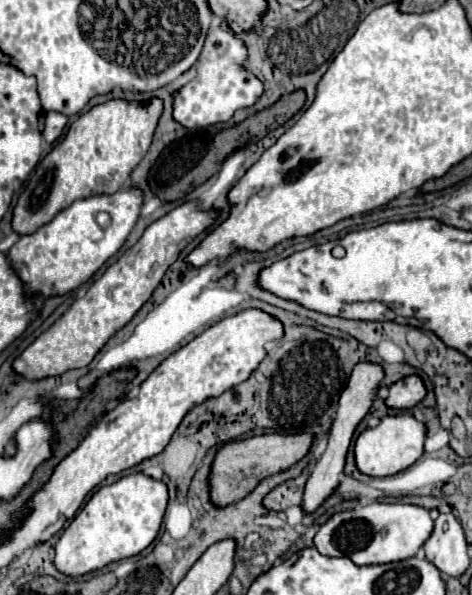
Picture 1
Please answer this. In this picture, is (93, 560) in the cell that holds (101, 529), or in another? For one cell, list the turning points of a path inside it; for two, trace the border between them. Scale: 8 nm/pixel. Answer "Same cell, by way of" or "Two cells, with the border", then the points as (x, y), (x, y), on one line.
Same cell, by way of (94, 545)

